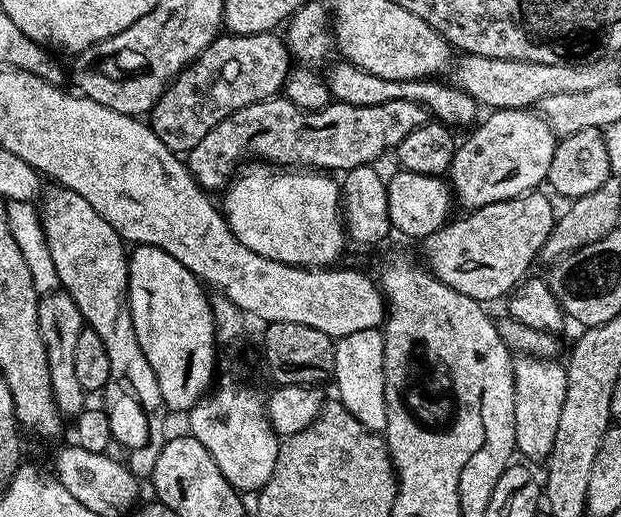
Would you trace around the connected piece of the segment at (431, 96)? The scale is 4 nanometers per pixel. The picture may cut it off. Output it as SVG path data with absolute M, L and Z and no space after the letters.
M339 62L334 68L326 72L326 83L331 95L341 104L350 106L382 106L386 102L395 100L413 100L421 104L425 112L431 114L439 123L447 124L453 130L475 125L478 120L476 108L478 102L470 94L466 94L461 88L455 88L450 82L444 82L436 78L426 80L387 80L378 78L378 74L370 74L362 70L356 64Z

